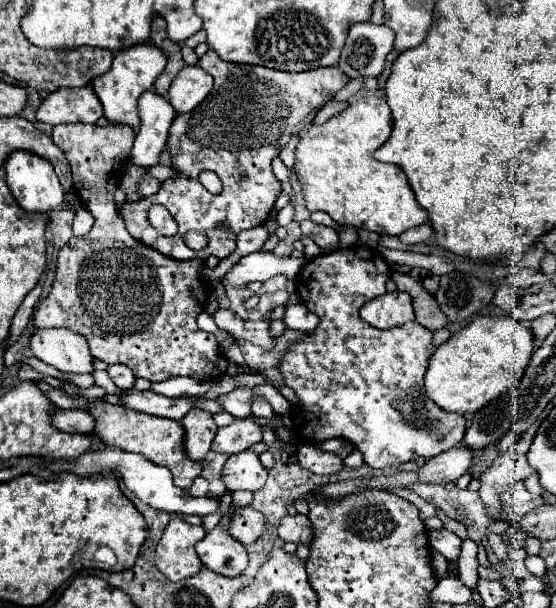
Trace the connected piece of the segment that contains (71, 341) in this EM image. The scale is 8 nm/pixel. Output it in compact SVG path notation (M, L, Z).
M37 329L31 337L31 353L47 365L69 373L91 373L93 357L85 337L69 329Z

